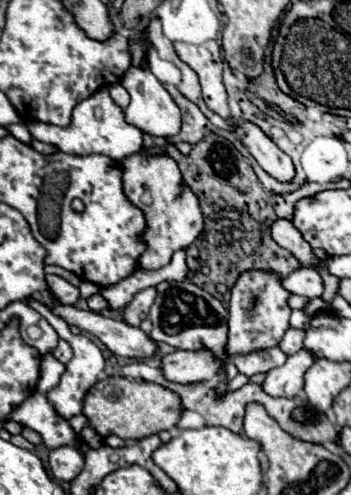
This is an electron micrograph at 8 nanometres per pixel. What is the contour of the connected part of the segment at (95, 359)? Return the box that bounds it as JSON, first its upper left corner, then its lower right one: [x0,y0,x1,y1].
[28,299,104,421]

